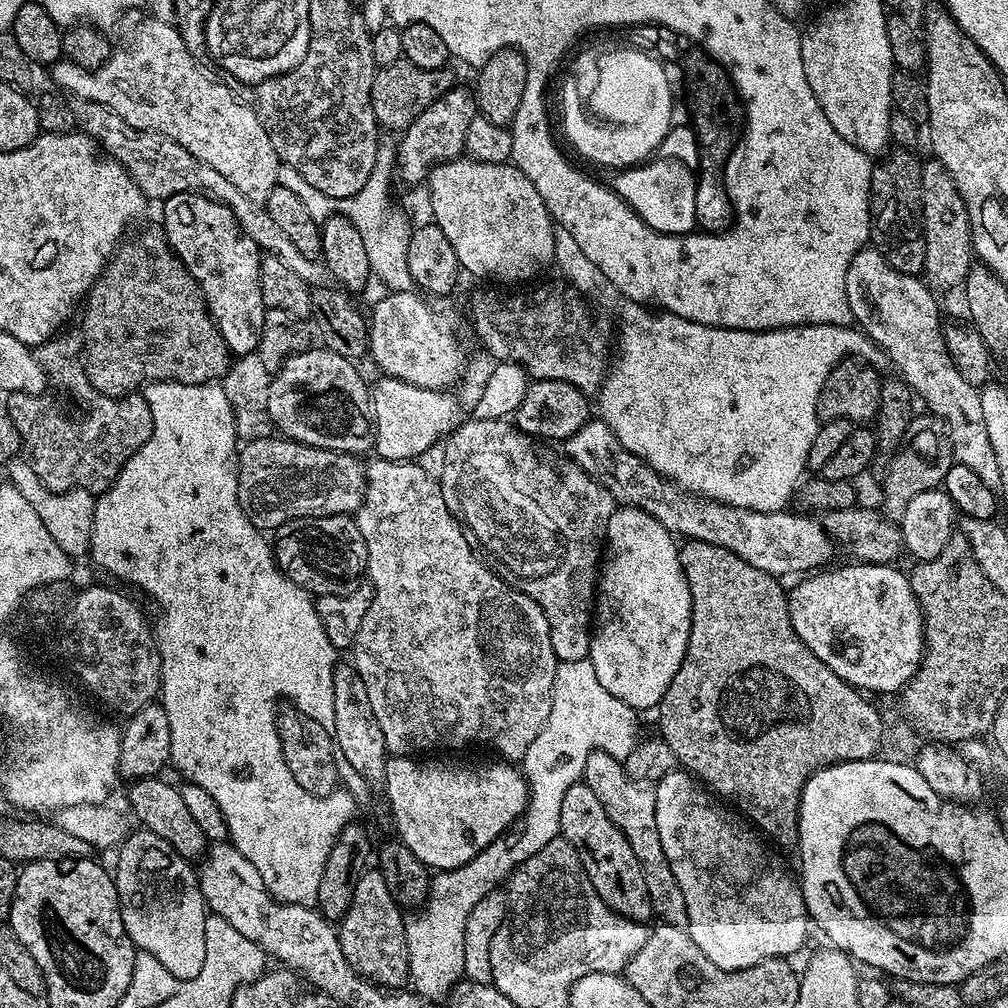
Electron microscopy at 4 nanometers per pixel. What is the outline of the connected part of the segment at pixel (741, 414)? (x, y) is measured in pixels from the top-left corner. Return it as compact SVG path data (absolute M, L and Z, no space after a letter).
M556 226L553 230L553 238L555 270L560 271L564 275L561 277L573 288L577 288L585 300L591 302L597 309L599 309L598 307L605 308L616 319L616 328L620 331L617 336L614 336L614 359L611 361L598 393L601 416L599 419L606 426L610 426L610 430L614 430L618 442L622 442L622 446L626 450L630 450L635 456L642 458L665 480L672 481L685 493L706 496L709 500L716 500L720 504L749 508L759 512L779 512L787 509L789 507L788 499L790 501L793 499L794 493L803 479L802 472L807 469L810 445L814 442L814 435L820 425L816 414L818 394L816 386L823 383L823 379L828 376L836 364L849 358L871 364L871 367L879 372L889 369L890 361L885 352L854 326L809 324L794 328L771 329L767 332L748 332L737 328L711 328L709 324L690 322L686 318L678 318L663 310L653 310L643 304L635 304L634 301L621 296L618 286L614 286L614 282L610 282L610 278L606 278L606 274L602 274L602 270L598 270L598 266L594 266L594 262L590 262L590 258L586 258L582 246L578 246L578 241L574 239L574 234L570 234L570 230Z

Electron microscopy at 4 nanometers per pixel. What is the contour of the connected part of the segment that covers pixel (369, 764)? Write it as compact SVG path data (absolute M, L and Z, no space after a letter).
M337 663L333 674L334 702L332 718L336 727L338 746L344 755L345 765L352 768L364 780L376 786L384 783L384 767L389 758L389 750L382 738L382 726L378 726L378 718L374 718L374 709L370 706L370 698L366 694L366 686L351 663Z

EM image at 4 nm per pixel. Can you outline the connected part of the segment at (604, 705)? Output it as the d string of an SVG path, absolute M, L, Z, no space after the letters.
M579 660L578 662L557 663L554 674L554 690L552 691L552 705L550 706L550 718L546 718L546 726L538 730L538 738L530 742L522 761L522 771L525 780L528 781L528 807L523 816L490 846L486 846L470 862L458 866L449 872L437 871L431 877L428 898L426 903L419 909L416 916L405 923L406 942L408 943L408 974L410 984L419 995L433 1001L447 997L457 984L465 979L464 966L466 953L467 919L474 906L486 898L491 892L497 891L507 881L508 877L515 872L517 866L526 862L530 854L538 854L546 842L557 839L560 836L560 819L562 818L562 798L570 786L581 783L586 758L590 758L592 752L602 751L610 754L614 759L623 762L634 750L638 742L636 736L637 709L632 708L626 702L614 698L602 682L598 682L598 674L594 674L594 666L591 660Z

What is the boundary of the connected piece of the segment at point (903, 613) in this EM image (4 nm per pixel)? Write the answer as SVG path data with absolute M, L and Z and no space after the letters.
M850 562L848 564L846 568L836 568L837 566L832 566L827 570L817 571L807 578L801 579L804 581L802 581L793 592L789 591L787 593L788 609L790 610L792 625L798 634L798 638L802 638L802 642L805 646L809 648L826 667L830 670L834 670L834 674L838 674L838 678L842 678L847 684L853 685L857 689L863 690L865 693L899 693L918 670L920 657L924 655L924 614L920 611L920 604L916 600L916 595L912 593L911 579L909 579L905 573L903 576L903 574L896 569L896 566L892 564L862 564L859 562Z

